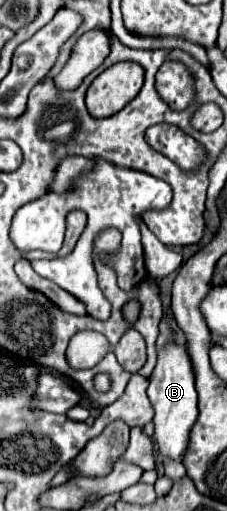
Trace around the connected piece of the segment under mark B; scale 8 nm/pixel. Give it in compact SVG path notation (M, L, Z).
M175 327L175 339L157 353L157 365L149 377L147 395L155 409L155 419L153 419L155 421L155 441L157 441L161 455L181 461L185 447L187 447L189 431L197 419L197 391L195 391L193 363L187 353L185 337L179 327Z

